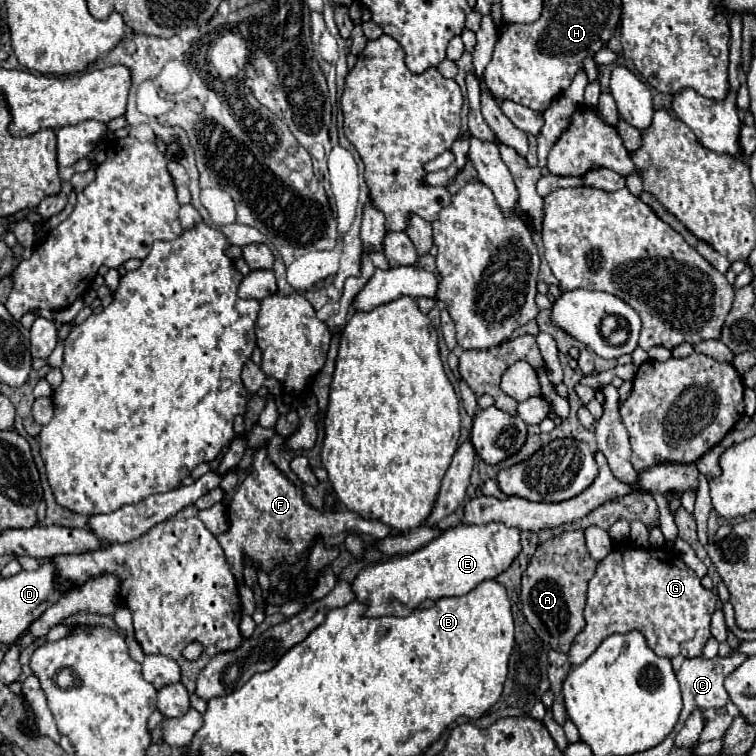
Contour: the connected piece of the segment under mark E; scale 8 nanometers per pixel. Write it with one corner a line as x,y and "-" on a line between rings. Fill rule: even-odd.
502,522
484,526
460,524
448,528
428,546
382,564
368,566
352,582
356,600
366,606
366,616
406,616
414,612
426,598
440,600
446,596
462,596
488,578
502,574
520,554
520,530
506,528

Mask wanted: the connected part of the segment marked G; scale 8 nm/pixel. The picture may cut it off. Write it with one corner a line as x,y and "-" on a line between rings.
616,548
598,564
594,578
588,582
586,628
574,638
568,662
570,666
582,664
604,638
610,634
626,634
634,628
646,636
648,646
658,656
702,656
702,648
710,638
710,616
714,608
714,592
702,588
700,578
674,550

